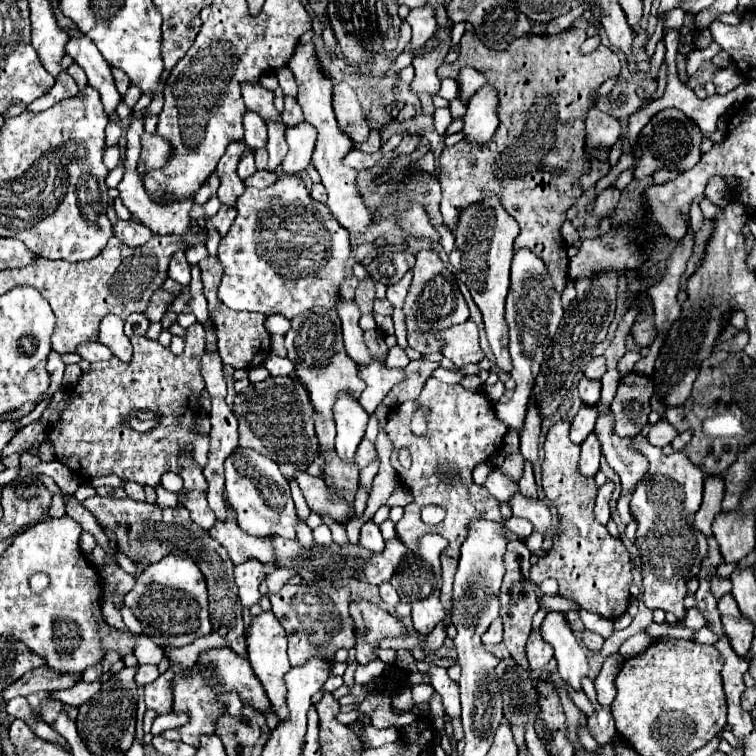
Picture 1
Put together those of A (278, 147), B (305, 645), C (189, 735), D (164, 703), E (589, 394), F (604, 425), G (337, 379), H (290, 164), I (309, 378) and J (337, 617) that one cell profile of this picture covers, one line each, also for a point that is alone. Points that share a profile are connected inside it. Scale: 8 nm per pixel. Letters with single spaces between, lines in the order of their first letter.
A
B J
C
D
E
F
G I
H

